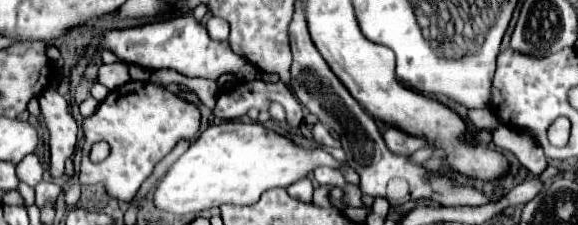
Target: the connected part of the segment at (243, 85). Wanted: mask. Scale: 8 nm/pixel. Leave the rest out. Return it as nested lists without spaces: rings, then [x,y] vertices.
[[[261,79],[235,81],[231,87],[221,91],[213,113],[219,119],[237,119],[237,117],[247,115],[251,107],[255,107],[257,111],[267,111],[271,103],[283,105],[287,113],[289,129],[297,129],[301,125],[303,107],[293,97],[291,89],[281,81],[277,83],[265,83]]]

